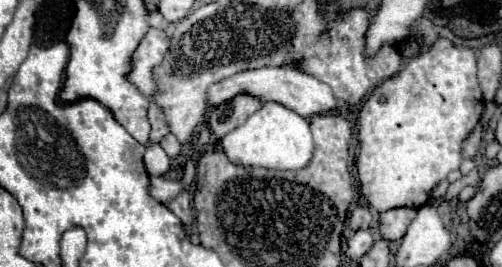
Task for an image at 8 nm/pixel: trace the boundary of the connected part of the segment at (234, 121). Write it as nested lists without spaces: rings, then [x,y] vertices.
[[[238,94],[236,98],[214,106],[208,110],[208,124],[214,130],[214,134],[220,138],[228,134],[230,130],[242,126],[250,114],[260,110],[262,100],[250,94]]]

